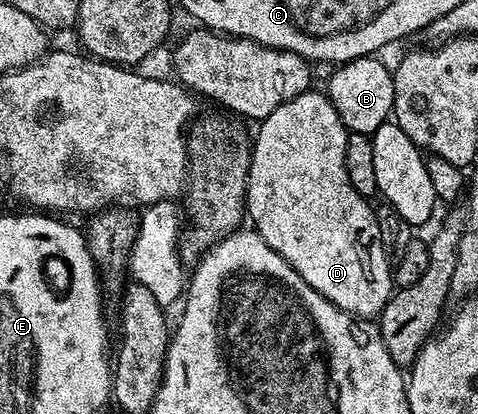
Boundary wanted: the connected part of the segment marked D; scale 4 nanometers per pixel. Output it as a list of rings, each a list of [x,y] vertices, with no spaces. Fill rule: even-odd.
[[[309,90],[298,94],[298,98],[290,98],[290,102],[282,102],[282,106],[278,106],[278,110],[274,110],[274,114],[270,114],[264,120],[259,121],[257,128],[260,129],[256,132],[256,140],[254,136],[254,139],[251,141],[252,161],[248,167],[246,216],[249,221],[252,219],[251,227],[263,238],[266,246],[270,246],[270,250],[282,254],[282,258],[286,258],[286,262],[290,262],[290,266],[294,266],[294,270],[298,270],[298,274],[302,274],[305,282],[310,286],[314,286],[314,290],[318,290],[318,294],[322,294],[322,298],[334,302],[334,306],[346,310],[351,316],[357,318],[376,318],[379,317],[381,310],[387,306],[388,300],[394,291],[390,257],[384,251],[380,241],[380,231],[378,230],[374,208],[368,205],[371,203],[369,203],[365,196],[358,194],[358,190],[354,190],[354,186],[350,186],[350,174],[346,174],[346,158],[344,155],[346,154],[346,142],[348,141],[349,131],[338,118],[338,114],[328,100],[327,95],[323,91],[316,91]]]

